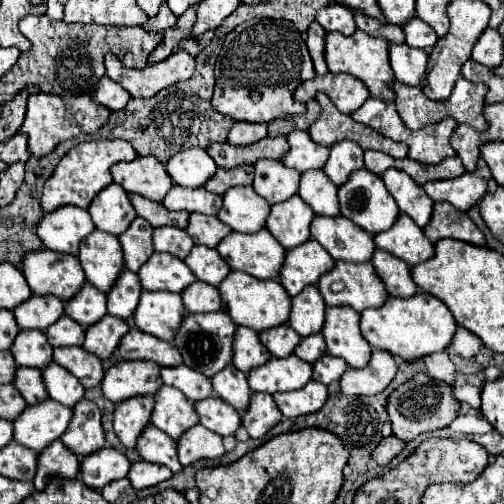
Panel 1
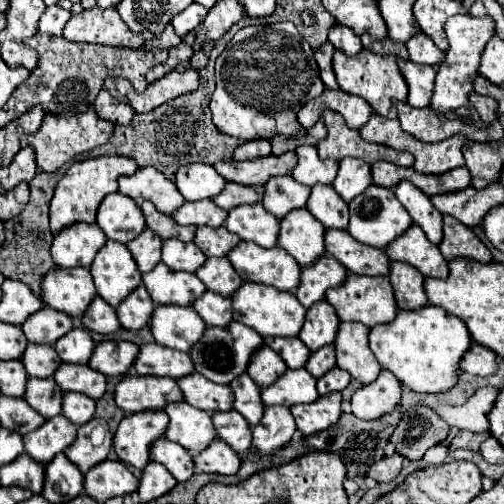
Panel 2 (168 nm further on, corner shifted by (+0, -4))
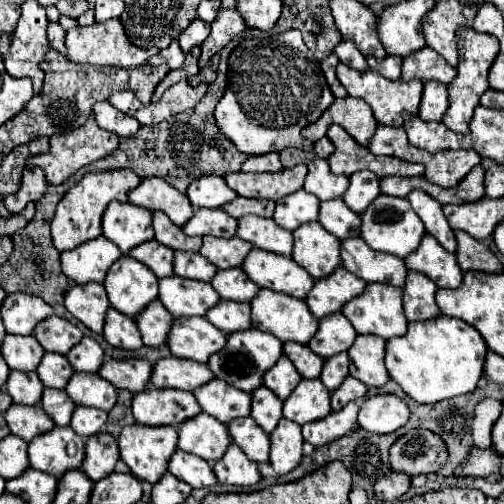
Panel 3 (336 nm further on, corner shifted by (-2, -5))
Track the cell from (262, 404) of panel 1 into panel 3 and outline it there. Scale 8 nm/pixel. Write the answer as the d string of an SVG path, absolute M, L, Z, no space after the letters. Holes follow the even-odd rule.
M282 418L270 434L270 464L276 474L286 474L298 466L302 460L302 434L300 426Z

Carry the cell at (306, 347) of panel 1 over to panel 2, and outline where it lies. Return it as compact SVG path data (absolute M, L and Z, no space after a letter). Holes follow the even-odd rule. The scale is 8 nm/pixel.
M326 345L326 347L312 353L312 357L310 357L308 365L306 365L306 371L312 373L316 379L320 379L324 373L328 373L334 367L336 367L334 345Z

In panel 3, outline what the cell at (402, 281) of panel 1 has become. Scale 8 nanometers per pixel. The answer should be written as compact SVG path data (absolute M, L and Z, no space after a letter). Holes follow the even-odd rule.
M408 270L406 276L406 284L404 284L404 314L406 318L412 320L430 320L436 318L440 314L436 302L434 302L434 294L438 290L438 286L424 274Z

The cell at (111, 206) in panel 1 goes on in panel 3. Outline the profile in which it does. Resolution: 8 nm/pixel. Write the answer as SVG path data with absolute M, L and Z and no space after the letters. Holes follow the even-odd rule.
M110 202L102 216L102 234L112 240L122 254L128 254L134 246L154 238L152 212L130 202Z

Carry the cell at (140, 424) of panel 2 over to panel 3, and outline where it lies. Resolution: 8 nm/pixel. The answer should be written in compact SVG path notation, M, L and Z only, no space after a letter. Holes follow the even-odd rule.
M124 426L118 438L120 458L134 476L154 484L166 472L176 442L178 434L174 426Z

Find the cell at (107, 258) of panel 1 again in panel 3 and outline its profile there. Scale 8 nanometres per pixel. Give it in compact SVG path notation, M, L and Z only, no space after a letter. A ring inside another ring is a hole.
M128 254L110 266L104 286L112 308L126 316L136 316L148 302L158 298L158 278Z

